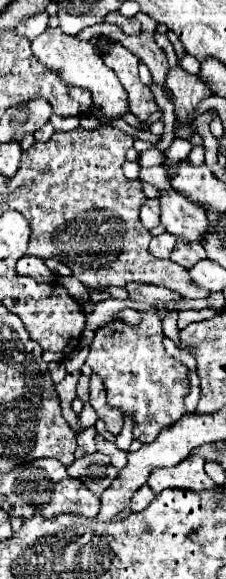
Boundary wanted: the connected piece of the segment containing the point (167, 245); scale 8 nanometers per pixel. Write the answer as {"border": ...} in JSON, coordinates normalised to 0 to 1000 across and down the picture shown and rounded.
{"border":[[[721,402],[721,406],[695,406],[668,413],[668,423],[659,423],[659,437],[677,444],[704,444],[704,447],[739,447],[774,427],[774,409],[757,402]]]}

